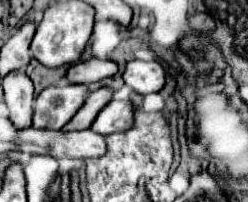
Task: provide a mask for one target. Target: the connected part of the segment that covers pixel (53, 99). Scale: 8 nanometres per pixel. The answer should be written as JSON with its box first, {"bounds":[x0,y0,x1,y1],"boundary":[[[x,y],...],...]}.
{"bounds":[35,84,89,128],"boundary":[[[85,84],[49,86],[35,98],[35,128],[63,128],[83,106],[89,88]]]}

